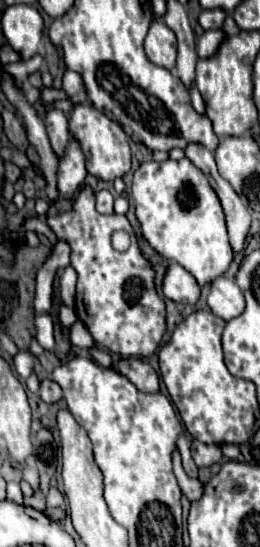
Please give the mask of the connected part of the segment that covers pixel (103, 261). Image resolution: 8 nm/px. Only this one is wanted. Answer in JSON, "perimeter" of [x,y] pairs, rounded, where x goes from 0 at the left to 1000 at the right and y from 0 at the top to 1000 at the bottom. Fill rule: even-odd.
{"perimeter":[[[319,336],[273,384],[250,391],[181,393],[173,406],[227,439],[250,439],[273,450],[273,486],[296,497],[288,570],[365,618],[373,633],[465,654],[573,654],[627,622],[635,552],[604,537],[596,494],[542,464],[519,431],[488,461],[450,461],[427,450],[427,428],[458,417],[481,420],[481,406],[496,402],[450,391],[381,391],[365,384],[358,344]],[[396,512],[458,516],[465,527],[396,527]]]}

